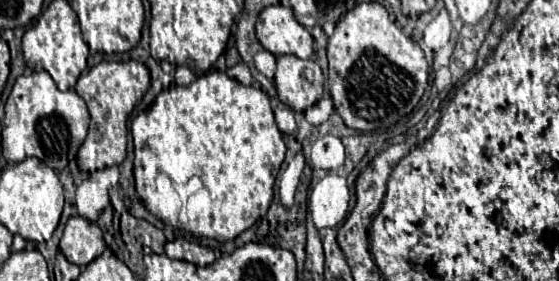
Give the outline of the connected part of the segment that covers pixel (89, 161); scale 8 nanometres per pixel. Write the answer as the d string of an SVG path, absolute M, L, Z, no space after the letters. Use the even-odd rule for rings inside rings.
M101 61L79 77L75 89L85 99L90 115L87 137L77 153L77 163L83 171L93 173L95 169L123 163L127 147L127 119L149 89L149 83L149 69L139 61Z

